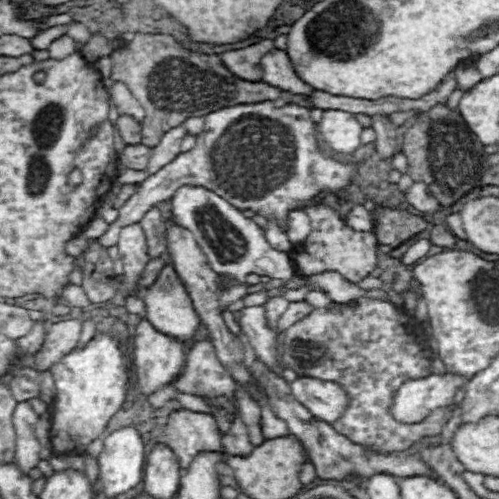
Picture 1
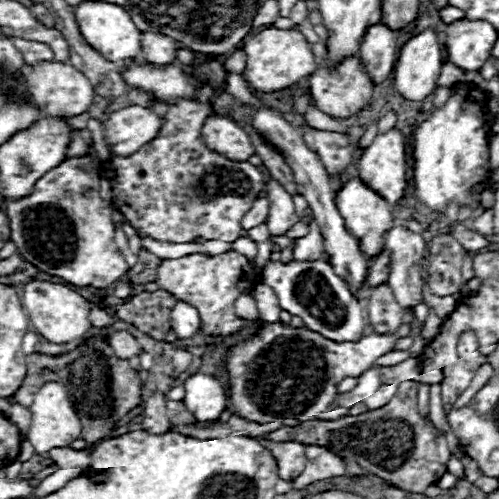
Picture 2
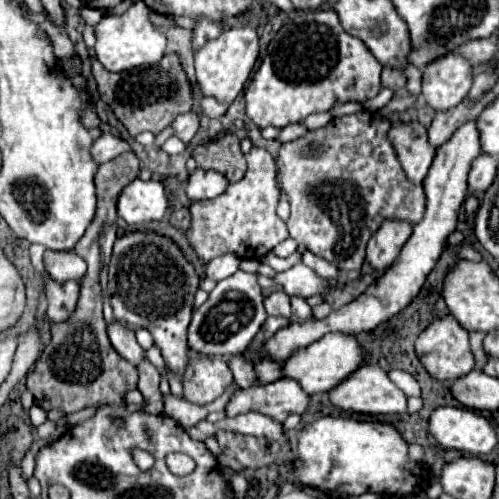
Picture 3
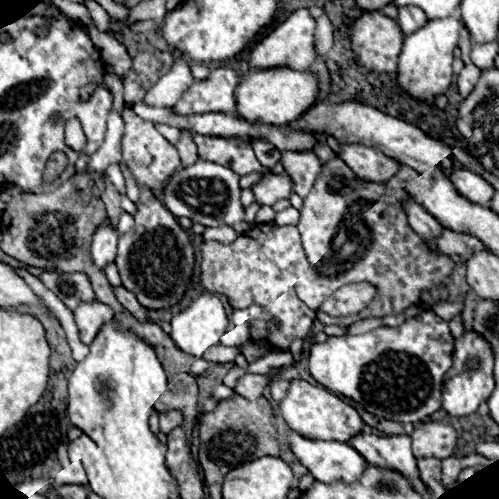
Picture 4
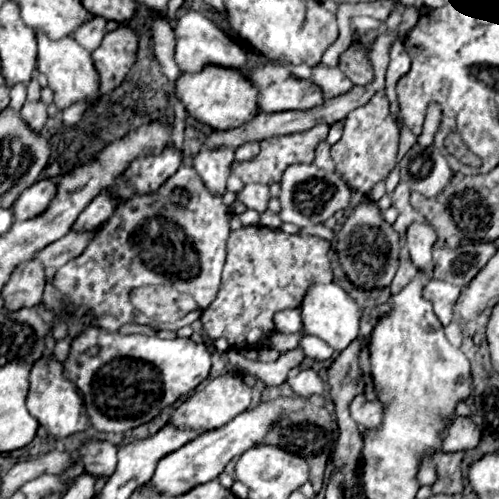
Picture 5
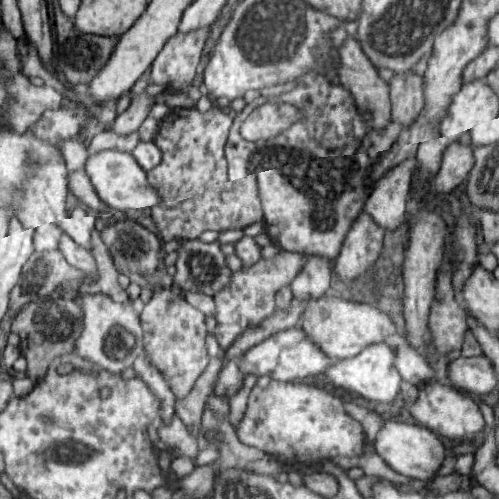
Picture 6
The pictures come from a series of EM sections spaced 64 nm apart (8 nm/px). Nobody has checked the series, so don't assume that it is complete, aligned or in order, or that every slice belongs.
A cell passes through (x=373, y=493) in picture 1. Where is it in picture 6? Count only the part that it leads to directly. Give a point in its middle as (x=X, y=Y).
(x=458, y=162)

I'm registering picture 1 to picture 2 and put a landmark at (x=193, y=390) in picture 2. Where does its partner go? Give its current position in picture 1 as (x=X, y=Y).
(x=346, y=143)

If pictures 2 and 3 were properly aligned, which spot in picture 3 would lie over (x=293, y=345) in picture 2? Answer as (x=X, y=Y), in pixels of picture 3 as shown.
(x=183, y=289)

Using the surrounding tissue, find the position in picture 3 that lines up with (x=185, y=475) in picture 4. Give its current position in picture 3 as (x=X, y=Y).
(x=78, y=93)

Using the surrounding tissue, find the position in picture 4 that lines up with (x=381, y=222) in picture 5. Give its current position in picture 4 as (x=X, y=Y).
(x=139, y=232)

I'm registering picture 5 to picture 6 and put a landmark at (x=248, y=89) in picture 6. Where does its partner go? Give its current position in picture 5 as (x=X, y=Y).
(x=172, y=342)

